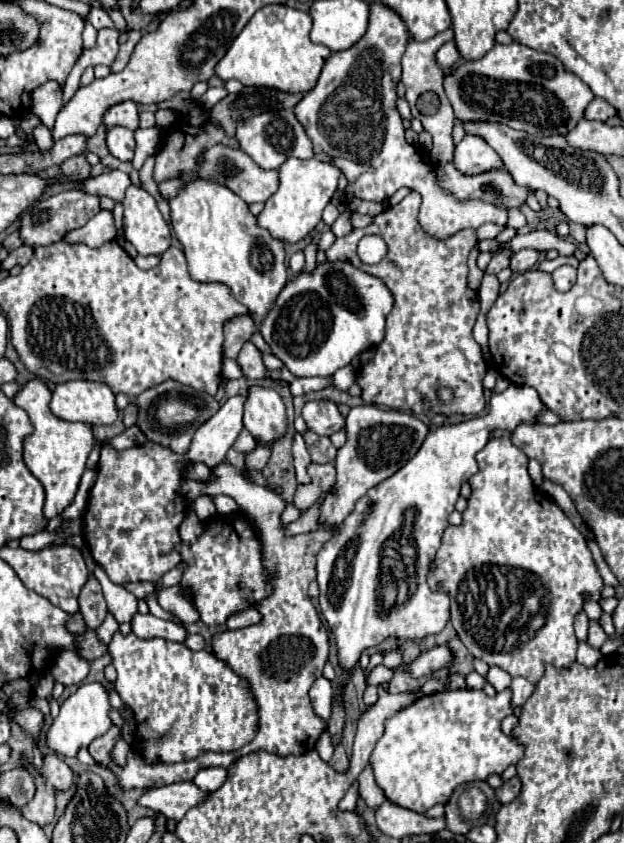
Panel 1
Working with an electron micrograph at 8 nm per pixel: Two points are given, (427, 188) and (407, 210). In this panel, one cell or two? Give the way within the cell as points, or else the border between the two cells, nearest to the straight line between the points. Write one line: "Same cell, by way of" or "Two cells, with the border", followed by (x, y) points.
Two cells, with the border (411, 190), (416, 191), (422, 197), (422, 203), (418, 214), (419, 225), (421, 225), (423, 231), (425, 231), (427, 235), (430, 235), (435, 239)

